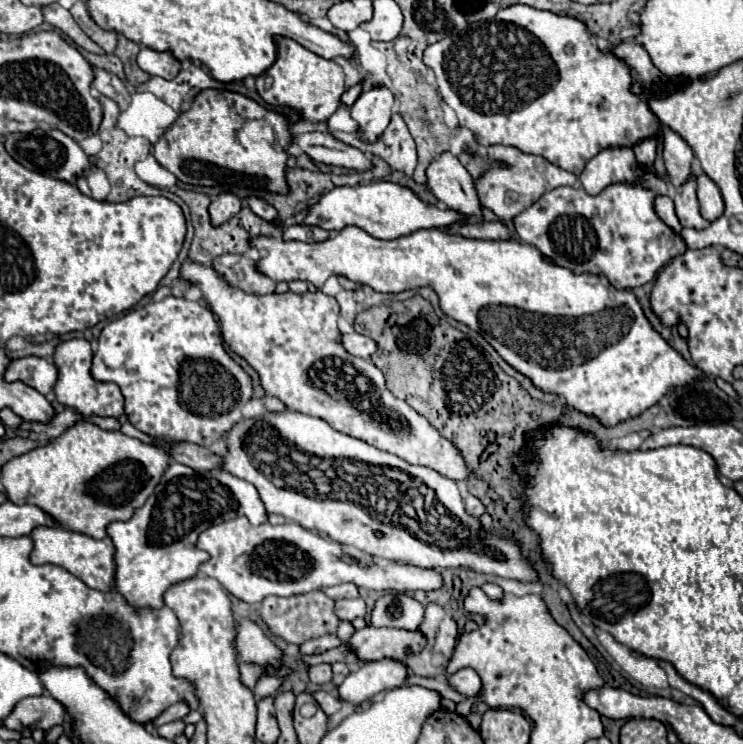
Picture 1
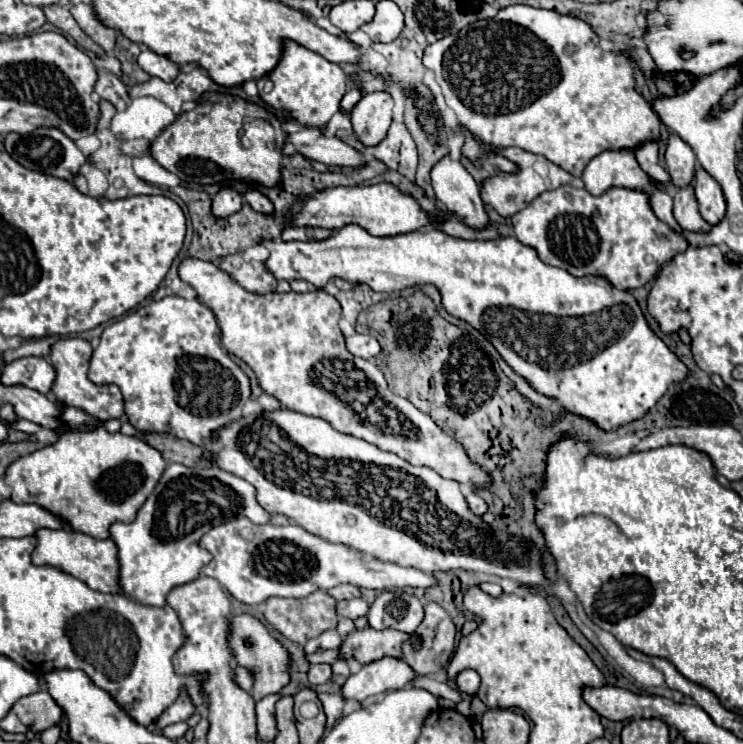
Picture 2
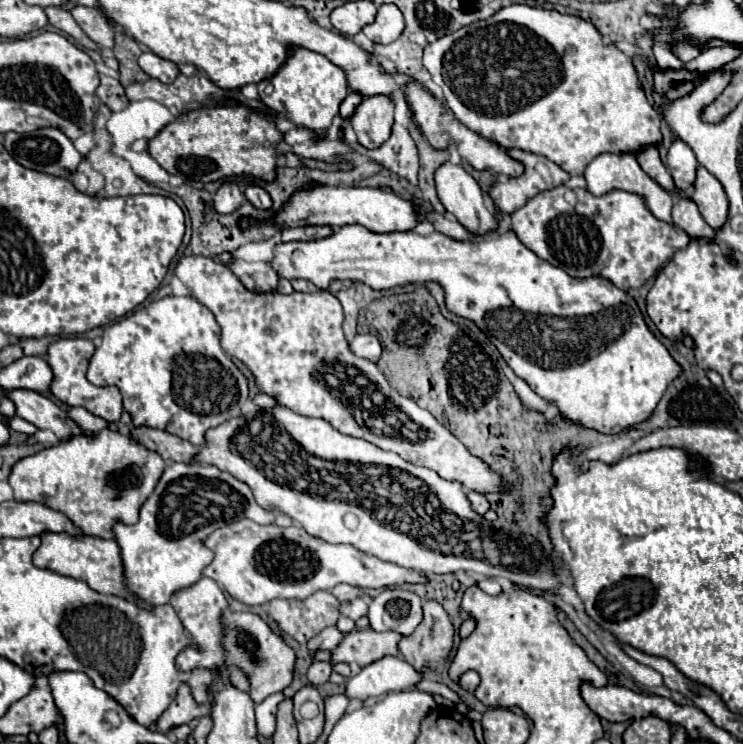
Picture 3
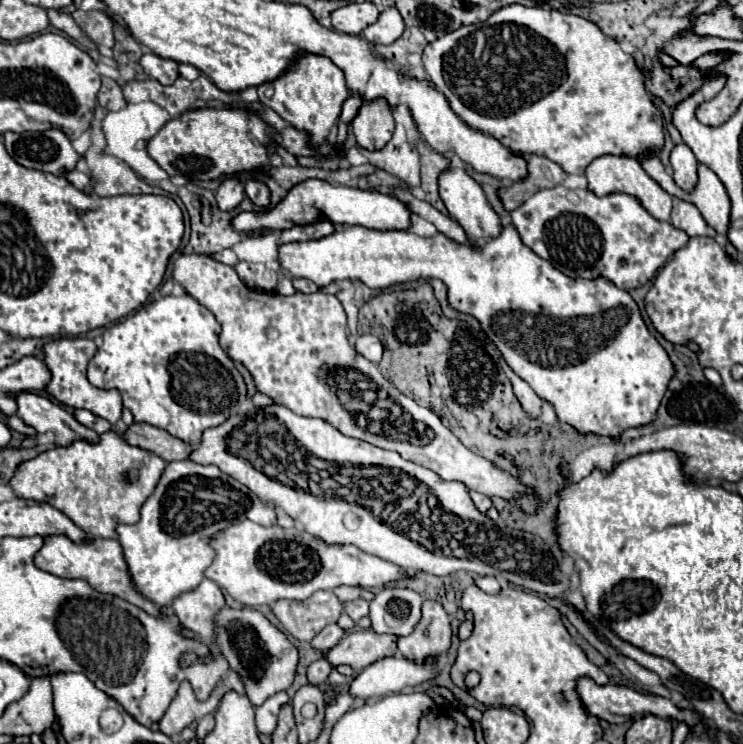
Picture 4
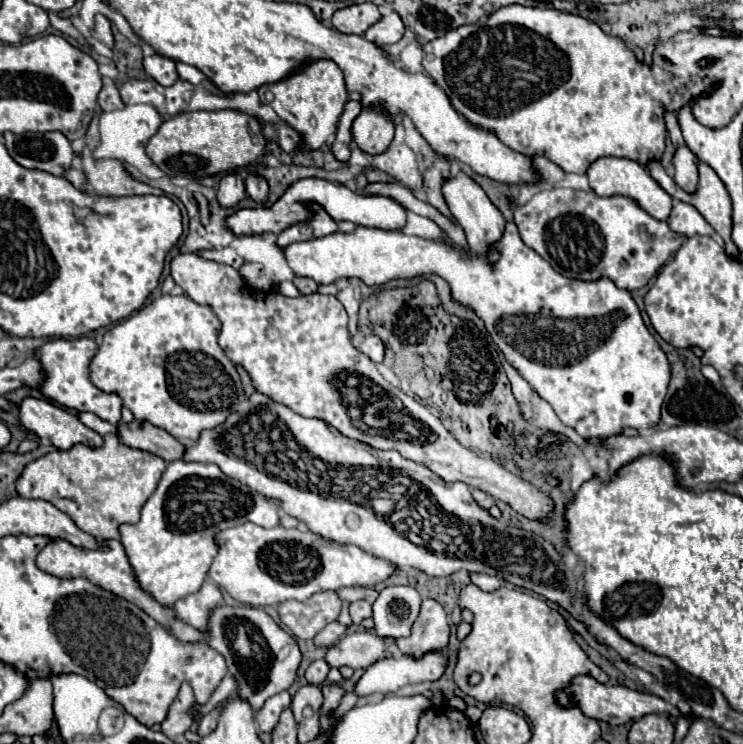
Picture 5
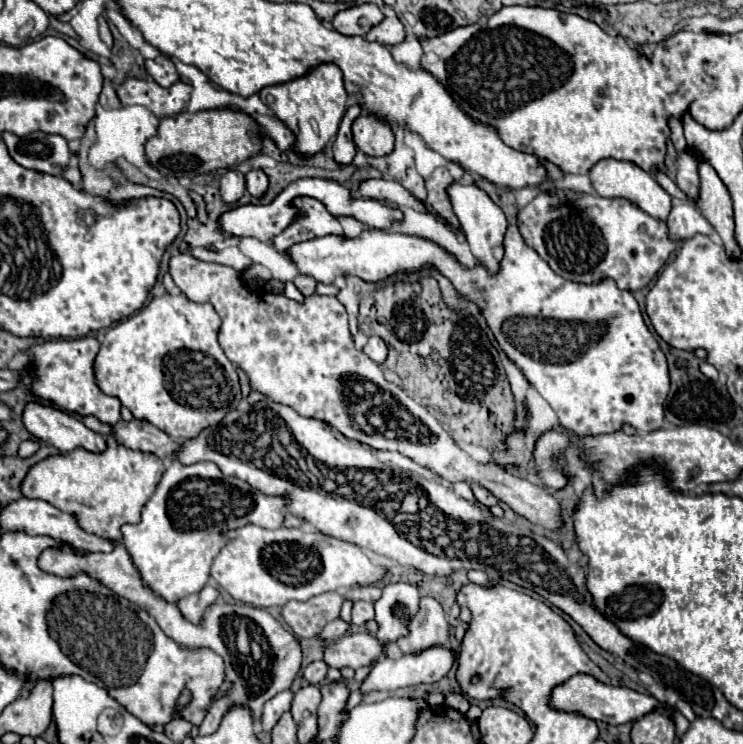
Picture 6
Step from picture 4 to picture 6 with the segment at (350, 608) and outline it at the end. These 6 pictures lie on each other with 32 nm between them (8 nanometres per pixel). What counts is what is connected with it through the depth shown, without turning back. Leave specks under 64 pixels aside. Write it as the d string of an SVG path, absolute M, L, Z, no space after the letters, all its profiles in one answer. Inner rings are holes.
M354 602L352 624L364 626L368 620L374 620L374 604L372 602Z

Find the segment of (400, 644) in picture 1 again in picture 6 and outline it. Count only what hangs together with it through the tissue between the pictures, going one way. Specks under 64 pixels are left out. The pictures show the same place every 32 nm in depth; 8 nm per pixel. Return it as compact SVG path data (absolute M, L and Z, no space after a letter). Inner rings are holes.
M346 634L324 648L324 662L332 668L350 666L354 670L380 658L382 646L370 634Z

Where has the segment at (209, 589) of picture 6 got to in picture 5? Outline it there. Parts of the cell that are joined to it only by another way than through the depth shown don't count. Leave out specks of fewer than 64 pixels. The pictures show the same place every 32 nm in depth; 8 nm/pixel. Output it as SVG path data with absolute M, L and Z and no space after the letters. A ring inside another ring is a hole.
M204 582L204 586L198 592L178 600L174 604L174 608L184 622L188 622L194 628L204 630L208 612L218 604L222 604L222 594L220 594L218 586L214 586L212 582Z

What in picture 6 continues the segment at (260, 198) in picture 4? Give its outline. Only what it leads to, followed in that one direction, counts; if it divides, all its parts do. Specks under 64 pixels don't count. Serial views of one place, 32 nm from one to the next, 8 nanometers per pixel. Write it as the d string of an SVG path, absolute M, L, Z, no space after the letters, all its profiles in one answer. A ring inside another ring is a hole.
M252 168L248 174L246 174L246 188L252 196L262 196L268 188L268 176L264 174L264 170L260 168Z

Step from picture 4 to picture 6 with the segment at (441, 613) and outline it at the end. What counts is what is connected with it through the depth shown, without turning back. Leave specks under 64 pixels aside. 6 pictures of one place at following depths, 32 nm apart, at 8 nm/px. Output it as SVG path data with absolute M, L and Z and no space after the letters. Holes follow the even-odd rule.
M420 598L418 614L406 622L408 634L402 636L396 644L402 652L420 652L430 648L432 644L446 644L448 638L448 622L442 606L430 598Z

